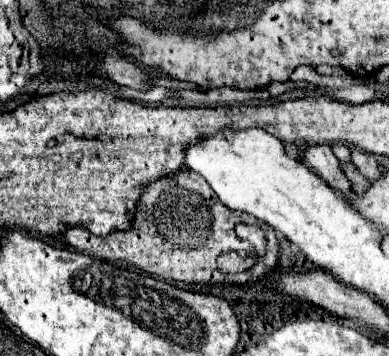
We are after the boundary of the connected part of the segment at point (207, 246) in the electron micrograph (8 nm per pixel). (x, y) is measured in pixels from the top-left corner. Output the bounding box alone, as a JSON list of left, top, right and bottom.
[64,170,280,284]

